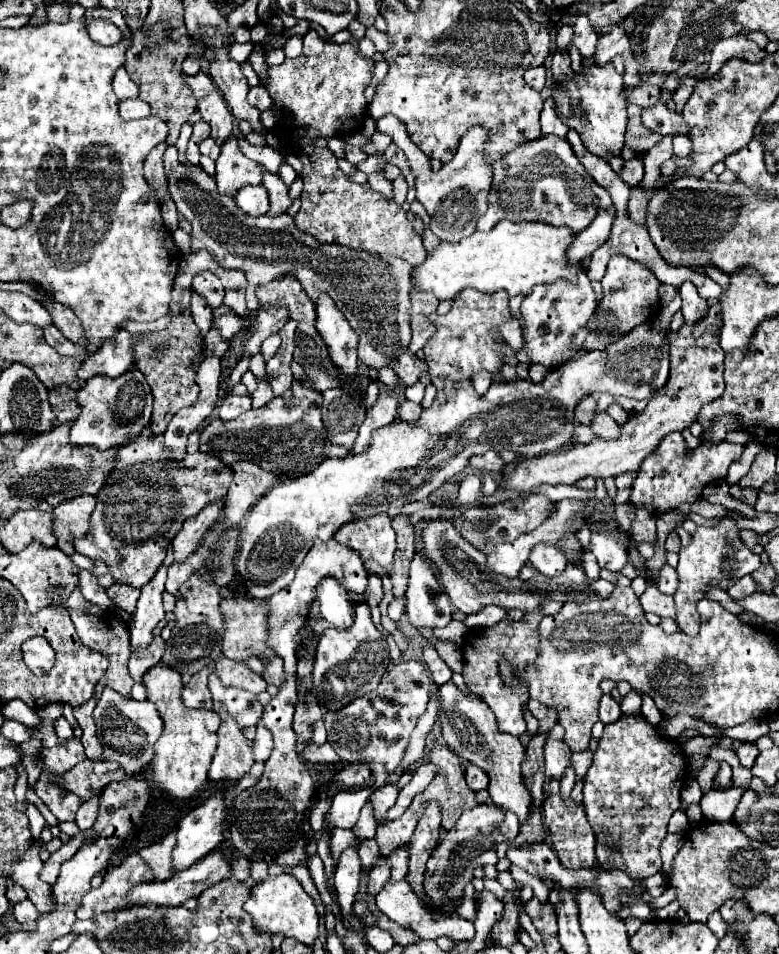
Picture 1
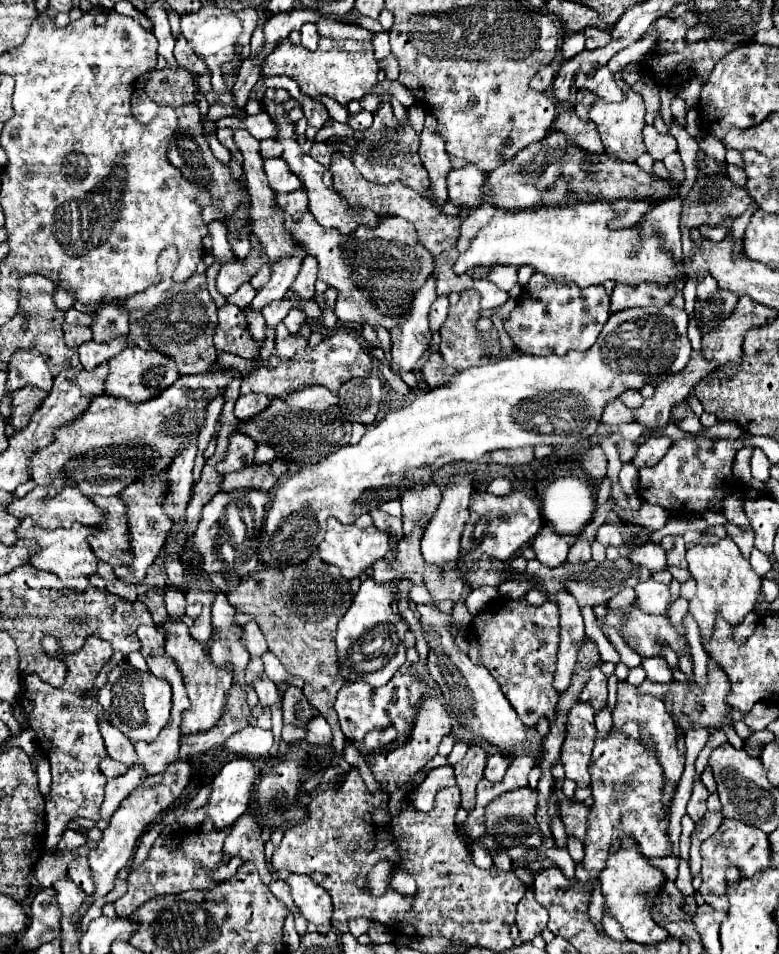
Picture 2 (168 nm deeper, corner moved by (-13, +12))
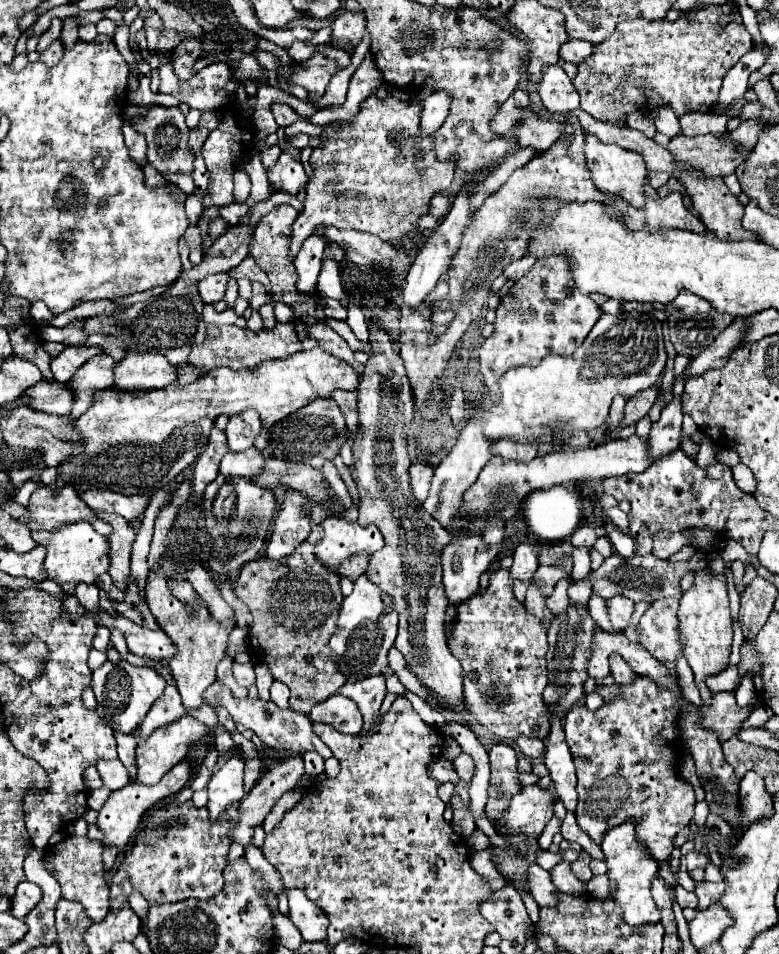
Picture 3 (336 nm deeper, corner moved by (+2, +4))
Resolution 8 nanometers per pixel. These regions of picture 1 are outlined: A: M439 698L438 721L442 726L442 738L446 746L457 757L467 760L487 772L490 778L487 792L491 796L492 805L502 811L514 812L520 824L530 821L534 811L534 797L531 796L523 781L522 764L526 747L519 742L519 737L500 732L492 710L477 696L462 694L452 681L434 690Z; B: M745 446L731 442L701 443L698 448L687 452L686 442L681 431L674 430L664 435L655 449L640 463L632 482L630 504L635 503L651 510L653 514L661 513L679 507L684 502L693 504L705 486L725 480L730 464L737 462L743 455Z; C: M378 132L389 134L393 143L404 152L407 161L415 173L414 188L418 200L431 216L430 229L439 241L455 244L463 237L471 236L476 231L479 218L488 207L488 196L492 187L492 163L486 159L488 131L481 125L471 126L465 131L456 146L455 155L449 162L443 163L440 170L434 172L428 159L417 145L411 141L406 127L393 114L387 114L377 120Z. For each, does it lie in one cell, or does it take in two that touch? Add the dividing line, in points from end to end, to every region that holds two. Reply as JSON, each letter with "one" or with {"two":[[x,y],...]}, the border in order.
{"A":"one","B":"one","C":"one"}

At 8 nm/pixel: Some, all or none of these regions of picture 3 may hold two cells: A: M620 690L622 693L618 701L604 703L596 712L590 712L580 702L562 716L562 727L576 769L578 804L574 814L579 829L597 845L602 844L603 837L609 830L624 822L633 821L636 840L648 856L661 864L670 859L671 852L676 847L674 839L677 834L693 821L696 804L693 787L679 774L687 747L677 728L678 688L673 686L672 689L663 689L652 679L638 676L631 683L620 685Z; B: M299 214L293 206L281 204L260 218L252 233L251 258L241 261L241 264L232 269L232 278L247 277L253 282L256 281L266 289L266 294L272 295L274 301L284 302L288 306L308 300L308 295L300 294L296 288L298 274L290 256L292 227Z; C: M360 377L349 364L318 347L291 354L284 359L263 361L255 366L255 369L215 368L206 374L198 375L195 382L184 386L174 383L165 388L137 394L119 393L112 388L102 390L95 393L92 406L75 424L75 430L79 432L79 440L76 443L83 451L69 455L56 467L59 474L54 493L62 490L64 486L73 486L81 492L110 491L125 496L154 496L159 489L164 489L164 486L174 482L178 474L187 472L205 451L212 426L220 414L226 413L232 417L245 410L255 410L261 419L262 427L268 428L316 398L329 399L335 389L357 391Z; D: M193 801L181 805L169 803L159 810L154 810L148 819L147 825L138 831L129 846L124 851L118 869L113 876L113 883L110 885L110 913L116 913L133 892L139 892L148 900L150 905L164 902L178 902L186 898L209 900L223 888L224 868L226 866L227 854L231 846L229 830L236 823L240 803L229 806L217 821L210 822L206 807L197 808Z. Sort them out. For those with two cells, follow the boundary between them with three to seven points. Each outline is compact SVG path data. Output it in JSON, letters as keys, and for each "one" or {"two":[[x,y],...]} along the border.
{"A":"one","B":{"two":[[251,257],[268,277],[272,294]]},"C":"one","D":"one"}

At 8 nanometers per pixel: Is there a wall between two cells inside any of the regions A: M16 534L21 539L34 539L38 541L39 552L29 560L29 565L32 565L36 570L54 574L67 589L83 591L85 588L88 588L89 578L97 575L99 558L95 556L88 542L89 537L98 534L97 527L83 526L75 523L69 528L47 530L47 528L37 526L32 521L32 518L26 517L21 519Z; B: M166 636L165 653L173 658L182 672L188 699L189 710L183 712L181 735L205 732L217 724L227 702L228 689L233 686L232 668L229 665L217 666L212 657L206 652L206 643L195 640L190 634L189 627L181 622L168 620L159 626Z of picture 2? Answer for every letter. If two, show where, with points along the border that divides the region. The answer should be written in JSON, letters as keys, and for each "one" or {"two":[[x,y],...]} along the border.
{"A":"one","B":"one"}

